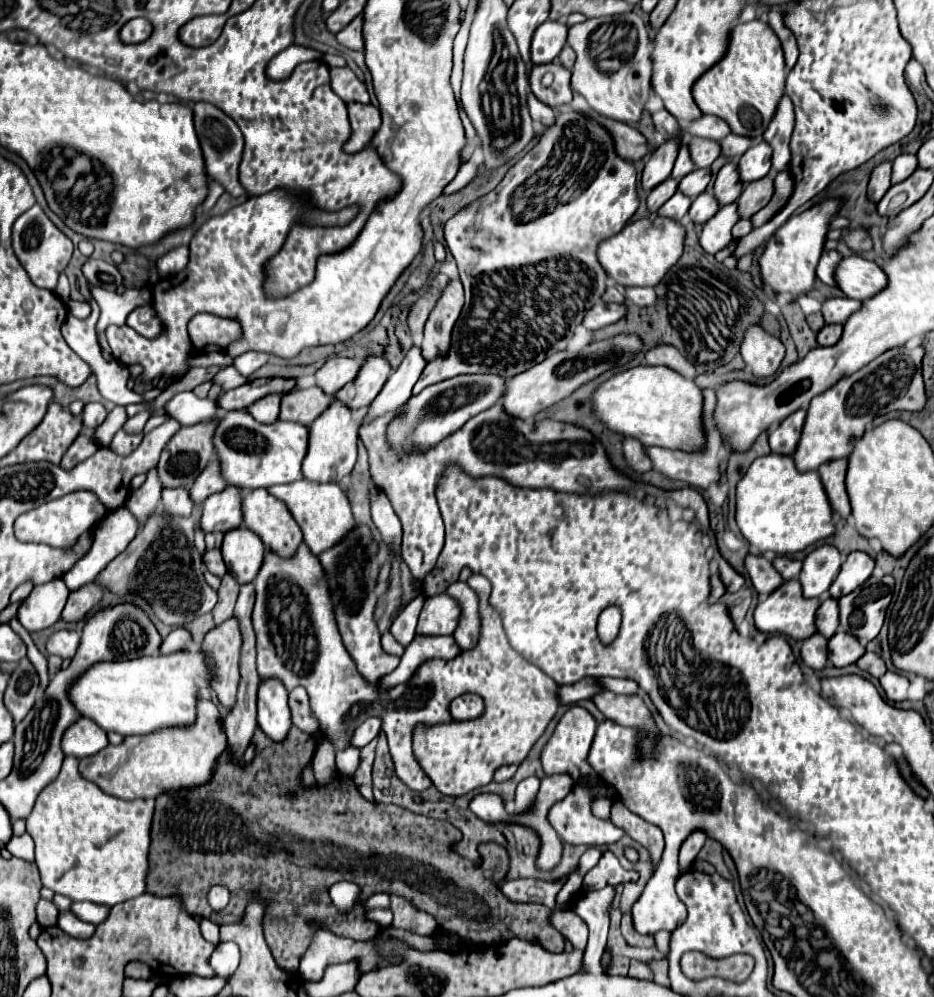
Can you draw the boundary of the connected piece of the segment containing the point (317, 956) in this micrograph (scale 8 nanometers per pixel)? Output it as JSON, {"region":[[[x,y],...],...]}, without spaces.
{"region":[[[319,927],[313,935],[313,943],[309,945],[309,949],[305,951],[305,955],[301,959],[299,973],[307,981],[321,981],[323,973],[329,965],[347,963],[351,959],[359,961],[359,969],[363,973],[381,965],[373,941],[357,943],[351,939],[331,935],[331,931]]]}

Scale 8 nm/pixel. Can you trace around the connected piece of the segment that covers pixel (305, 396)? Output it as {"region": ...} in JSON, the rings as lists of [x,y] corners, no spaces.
{"region":[[[319,387],[295,389],[281,397],[281,421],[297,421],[303,425],[311,425],[327,407],[331,405],[331,397],[323,395]]]}

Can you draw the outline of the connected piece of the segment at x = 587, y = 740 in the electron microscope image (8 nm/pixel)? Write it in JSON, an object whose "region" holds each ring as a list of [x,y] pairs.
{"region":[[[571,705],[567,709],[567,713],[561,717],[561,721],[555,727],[555,733],[551,735],[551,739],[547,741],[547,745],[541,751],[541,765],[545,775],[553,775],[553,773],[569,773],[573,777],[573,781],[585,781],[585,779],[597,779],[597,773],[587,765],[587,753],[595,735],[595,727],[597,721],[595,717],[579,705]]]}

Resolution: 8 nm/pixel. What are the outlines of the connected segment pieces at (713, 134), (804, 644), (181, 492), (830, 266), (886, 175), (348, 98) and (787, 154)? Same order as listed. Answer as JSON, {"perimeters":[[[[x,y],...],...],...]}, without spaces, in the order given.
{"perimeters":[[[[703,115],[701,119],[693,121],[687,131],[690,135],[715,139],[715,141],[721,141],[731,133],[729,125],[717,115]]],[[[819,633],[809,635],[801,643],[801,659],[813,669],[823,669],[827,663],[827,639]]],[[[185,487],[163,489],[163,513],[177,515],[177,517],[189,517],[191,511],[193,511],[193,503]]],[[[823,251],[819,265],[817,265],[817,277],[829,285],[829,287],[837,287],[835,283],[835,267],[841,263],[843,255],[839,251]]],[[[883,161],[879,163],[873,171],[871,171],[871,179],[869,179],[869,199],[871,201],[879,201],[885,191],[891,187],[891,161]]],[[[349,67],[331,69],[331,87],[345,103],[351,103],[351,101],[369,103],[369,93],[367,93],[365,83],[359,81],[357,75]]],[[[783,97],[779,101],[779,107],[763,133],[763,139],[773,147],[773,173],[787,171],[791,163],[791,133],[795,125],[795,113],[793,113],[793,103],[789,97]]]]}

